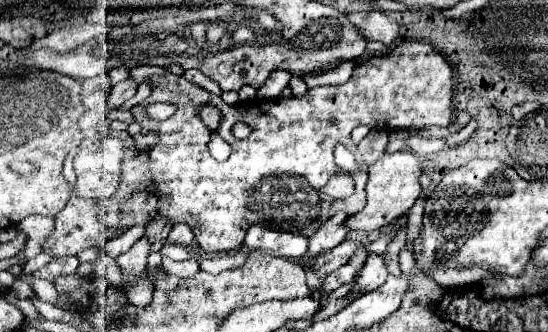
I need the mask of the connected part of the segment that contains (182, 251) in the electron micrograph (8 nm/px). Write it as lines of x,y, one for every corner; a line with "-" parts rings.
165,241
165,245
161,247
161,255
169,257
169,259
175,259
175,261
183,261
183,259
191,257
189,251
187,251
187,247
177,245
177,243
169,243
169,241

